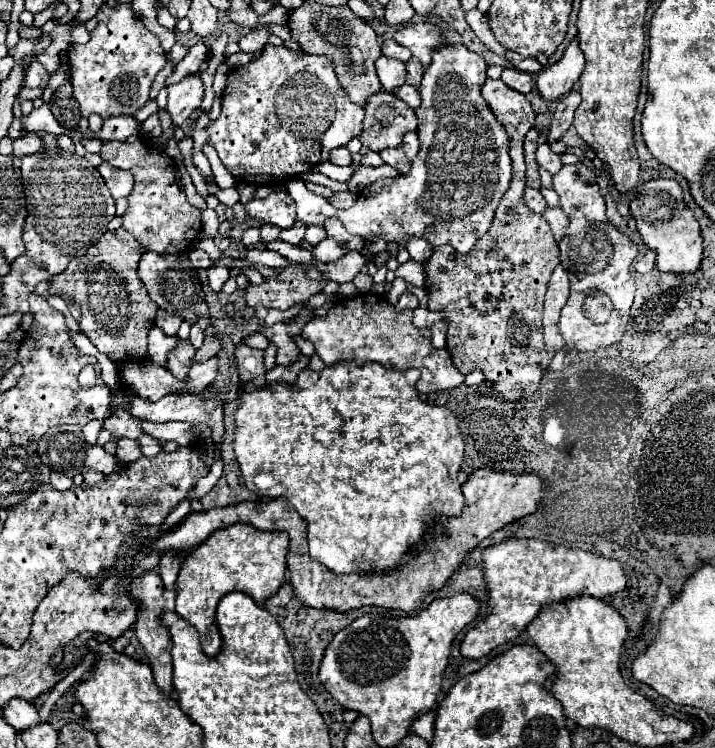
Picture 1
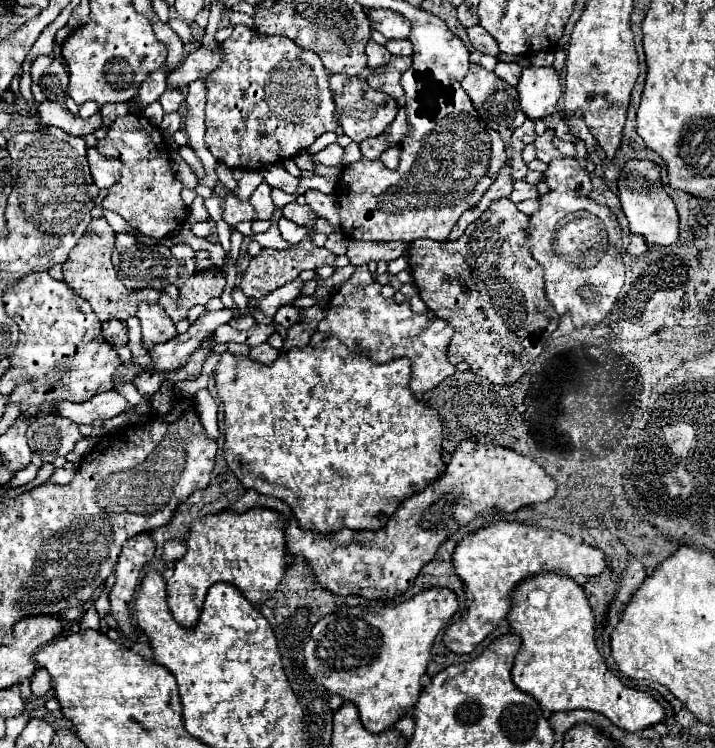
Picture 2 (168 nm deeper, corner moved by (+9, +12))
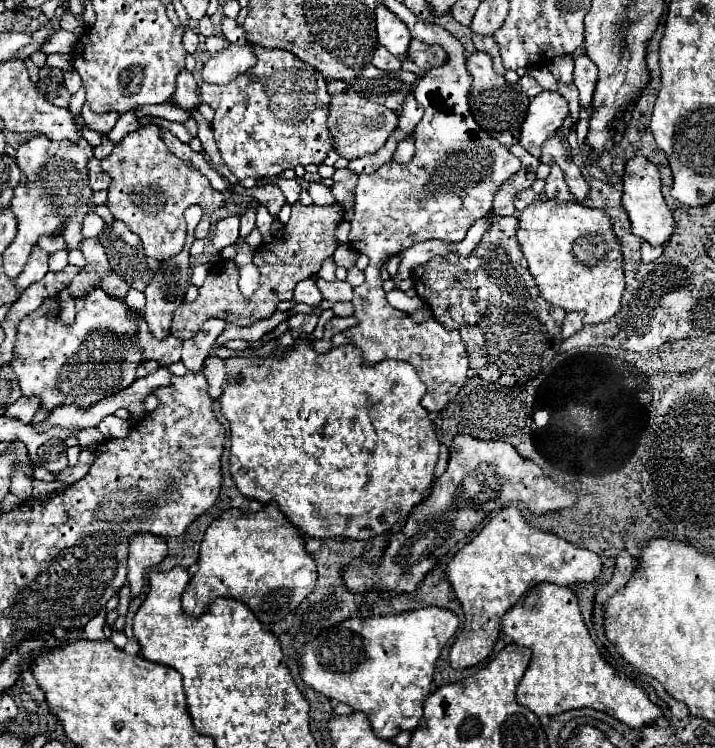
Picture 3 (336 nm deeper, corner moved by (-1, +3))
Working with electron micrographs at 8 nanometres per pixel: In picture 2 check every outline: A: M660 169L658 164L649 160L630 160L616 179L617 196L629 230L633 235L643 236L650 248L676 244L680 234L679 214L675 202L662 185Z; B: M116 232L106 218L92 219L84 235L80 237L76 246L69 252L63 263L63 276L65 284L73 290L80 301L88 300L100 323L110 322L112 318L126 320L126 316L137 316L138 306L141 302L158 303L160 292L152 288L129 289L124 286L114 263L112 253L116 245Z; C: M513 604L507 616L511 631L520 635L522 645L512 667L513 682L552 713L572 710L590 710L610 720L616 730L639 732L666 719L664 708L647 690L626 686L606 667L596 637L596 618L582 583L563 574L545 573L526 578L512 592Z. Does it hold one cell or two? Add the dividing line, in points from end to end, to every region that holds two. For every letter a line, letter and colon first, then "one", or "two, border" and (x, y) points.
A: one
B: one
C: one

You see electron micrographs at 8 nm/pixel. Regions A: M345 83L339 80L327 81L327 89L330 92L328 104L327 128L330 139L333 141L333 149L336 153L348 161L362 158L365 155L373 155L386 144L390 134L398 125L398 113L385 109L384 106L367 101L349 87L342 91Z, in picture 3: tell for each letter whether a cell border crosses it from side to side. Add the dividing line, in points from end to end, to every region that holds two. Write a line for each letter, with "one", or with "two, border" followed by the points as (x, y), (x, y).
A: one

